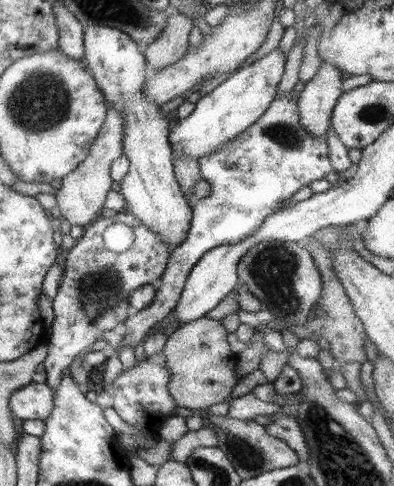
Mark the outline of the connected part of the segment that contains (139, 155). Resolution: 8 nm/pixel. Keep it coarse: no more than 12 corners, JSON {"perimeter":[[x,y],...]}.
{"perimeter":[[83,31],[83,61],[122,116],[126,213],[169,252],[191,206],[176,184],[170,121],[142,94],[141,47]]}

